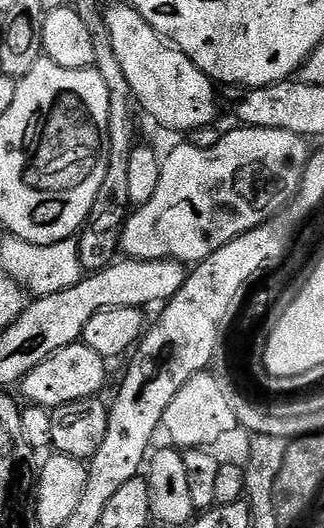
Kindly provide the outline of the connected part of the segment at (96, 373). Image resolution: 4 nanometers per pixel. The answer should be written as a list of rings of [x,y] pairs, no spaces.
[[[76,343],[61,347],[61,351],[53,351],[53,355],[41,359],[41,363],[23,377],[22,400],[27,405],[40,405],[42,409],[52,411],[65,404],[98,398],[107,381],[107,365],[108,358],[97,355],[97,351],[88,345]]]

